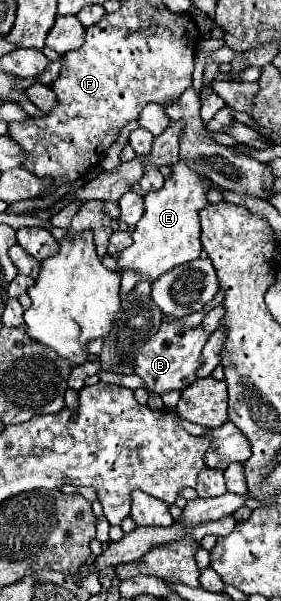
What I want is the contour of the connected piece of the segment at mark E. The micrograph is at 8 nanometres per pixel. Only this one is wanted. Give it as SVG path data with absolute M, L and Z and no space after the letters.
M183 161L171 167L173 175L165 181L163 189L147 193L145 199L145 213L137 227L133 229L133 245L123 249L117 257L117 273L135 271L139 279L159 279L159 275L179 267L183 263L199 259L201 241L199 241L199 211L207 205L205 191L209 183L203 175L191 171Z

